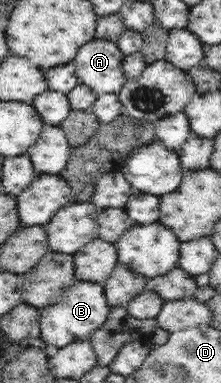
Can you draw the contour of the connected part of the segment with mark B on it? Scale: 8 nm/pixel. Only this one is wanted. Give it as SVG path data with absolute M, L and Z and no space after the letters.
M76 281L50 306L40 309L36 334L48 345L65 347L71 342L89 340L93 331L107 321L110 309L105 298L104 287L100 283Z

